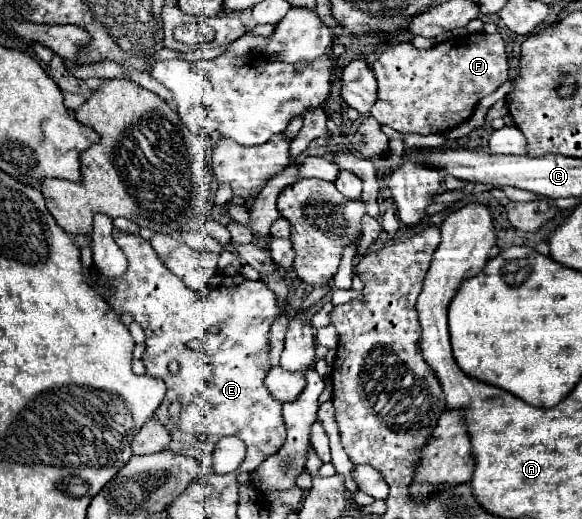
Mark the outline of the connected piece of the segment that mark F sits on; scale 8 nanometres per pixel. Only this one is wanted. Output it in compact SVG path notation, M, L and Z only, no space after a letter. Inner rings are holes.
M466 34L440 42L428 50L418 50L412 42L388 46L372 64L378 80L378 100L370 114L398 132L444 134L458 124L464 124L476 104L496 92L510 74L510 56L502 36L496 34Z

